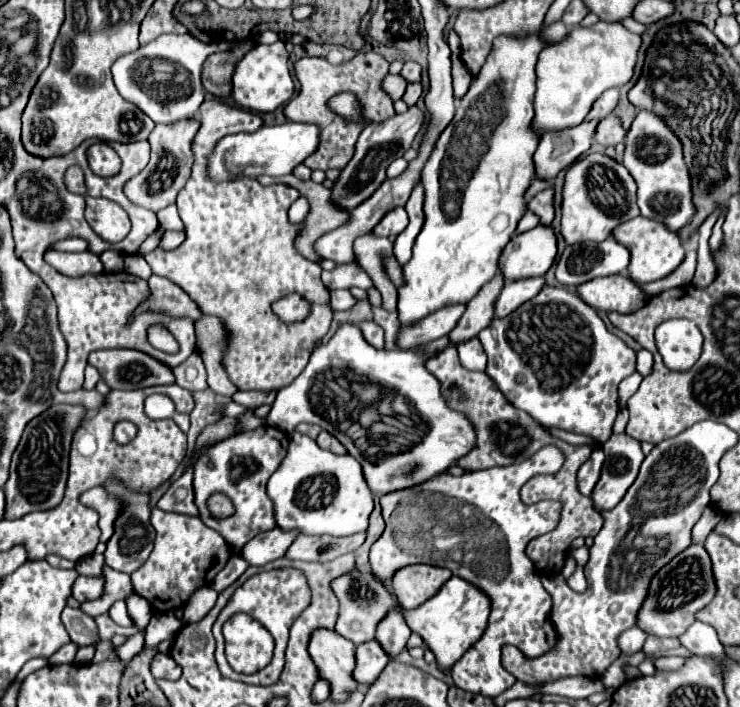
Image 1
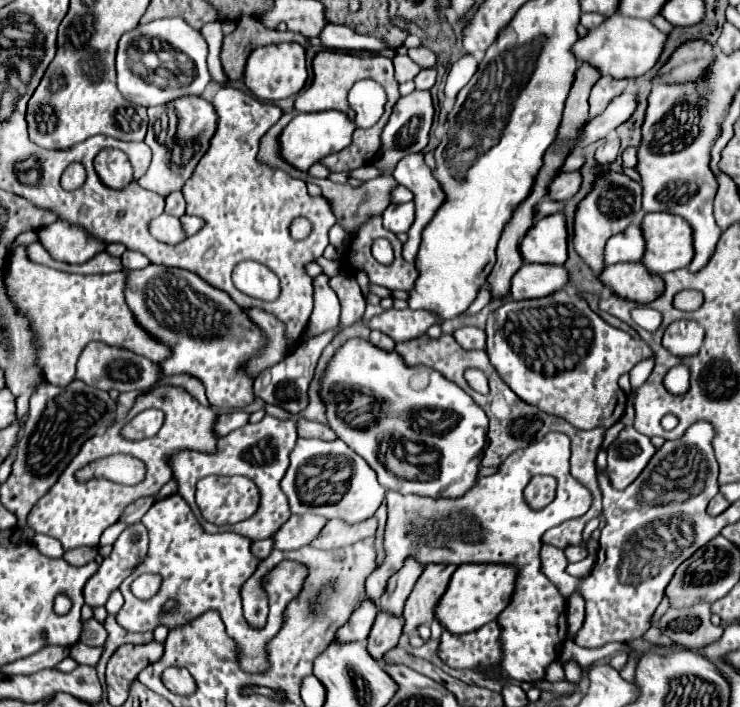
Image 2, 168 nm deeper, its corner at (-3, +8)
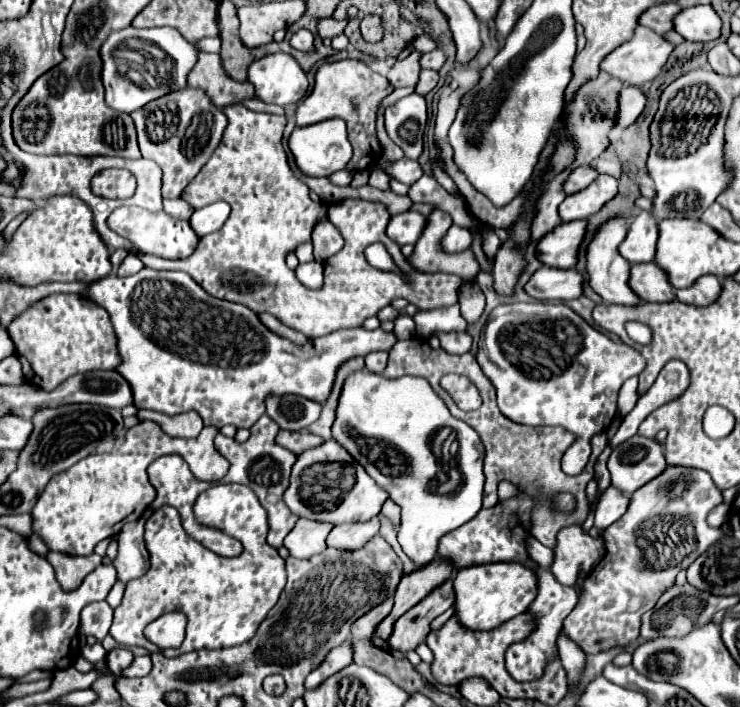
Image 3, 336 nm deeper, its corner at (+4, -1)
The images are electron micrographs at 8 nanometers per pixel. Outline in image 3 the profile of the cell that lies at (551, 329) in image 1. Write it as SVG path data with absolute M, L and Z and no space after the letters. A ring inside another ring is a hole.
M563 303L499 305L489 315L489 321L485 325L485 339L475 357L483 373L497 389L497 405L501 415L505 415L513 423L531 427L561 425L563 429L577 435L575 447L569 447L561 459L561 469L567 475L579 475L579 471L583 471L591 453L589 439L597 433L607 431L617 413L617 397L621 385L631 375L639 375L645 369L645 359L633 347L611 341L607 335L593 329L589 323L585 323L585 319L581 319Z

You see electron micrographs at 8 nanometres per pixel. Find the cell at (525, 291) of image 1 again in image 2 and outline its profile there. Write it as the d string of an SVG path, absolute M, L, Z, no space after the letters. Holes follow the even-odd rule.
M524 264L512 278L510 296L512 300L542 298L556 290L562 290L568 282L564 266L552 264Z

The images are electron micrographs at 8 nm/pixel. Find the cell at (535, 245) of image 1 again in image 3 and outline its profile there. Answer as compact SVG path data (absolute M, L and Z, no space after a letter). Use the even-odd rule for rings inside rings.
M587 219L585 221L569 221L555 227L539 241L539 259L549 267L569 269L577 265L577 253L587 233Z

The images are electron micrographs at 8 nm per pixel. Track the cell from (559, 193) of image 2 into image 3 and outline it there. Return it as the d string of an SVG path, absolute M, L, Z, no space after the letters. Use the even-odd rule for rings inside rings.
M585 165L585 167L575 169L575 171L569 175L567 183L565 183L567 195L573 195L573 193L577 193L577 191L589 187L589 185L597 179L597 175L599 175L599 173L597 173L591 165Z

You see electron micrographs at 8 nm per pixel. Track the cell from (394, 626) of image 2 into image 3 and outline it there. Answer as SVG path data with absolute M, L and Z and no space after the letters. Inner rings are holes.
M433 559L431 563L427 563L421 569L411 571L409 575L403 575L397 593L395 593L395 607L389 613L389 617L377 627L379 637L389 639L391 631L393 631L393 623L407 613L411 607L415 607L421 599L425 599L435 587L443 585L451 575L453 575L455 567L451 567L451 563L447 563L447 559Z

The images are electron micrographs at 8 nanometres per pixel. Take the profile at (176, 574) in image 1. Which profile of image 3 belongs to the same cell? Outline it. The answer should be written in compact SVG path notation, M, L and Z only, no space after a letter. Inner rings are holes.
M237 483L214 485L209 491L199 495L199 499L195 503L195 517L199 523L217 527L217 529L225 531L227 535L238 539L243 546L242 553L233 559L215 555L213 551L209 551L207 547L203 547L201 543L197 543L195 539L191 539L185 533L177 509L173 509L169 505L163 505L161 509L157 509L157 515L151 515L145 523L145 545L151 555L149 573L127 583L125 597L123 597L121 605L115 609L115 619L113 619L109 633L117 643L121 643L125 647L143 647L149 653L157 653L159 647L143 635L143 629L147 627L147 623L155 621L157 617L161 617L165 613L181 611L187 617L185 641L179 649L165 649L163 651L165 657L179 657L183 653L197 651L197 649L233 647L233 645L239 645L239 643L251 639L255 635L257 627L261 625L261 621L265 619L265 615L269 613L269 609L276 605L287 582L285 561L279 557L277 549L267 543L269 530L267 512L261 507L255 493L249 487Z

